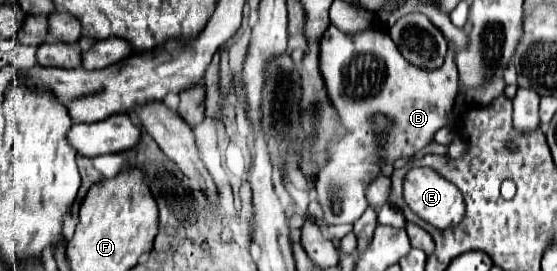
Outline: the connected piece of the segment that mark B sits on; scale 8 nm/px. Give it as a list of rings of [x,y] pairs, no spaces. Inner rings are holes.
[[[331,25],[321,39],[319,71],[327,79],[327,95],[339,111],[339,121],[347,127],[347,135],[339,143],[331,143],[331,159],[315,179],[315,193],[327,223],[355,223],[369,207],[365,189],[381,173],[379,165],[401,157],[409,159],[409,155],[433,143],[433,135],[451,123],[455,95],[459,93],[455,53],[449,45],[445,63],[425,71],[399,55],[387,31],[369,27],[361,33],[343,33]],[[377,113],[387,115],[393,129],[383,147],[375,143],[375,131],[371,131],[371,115]]]

